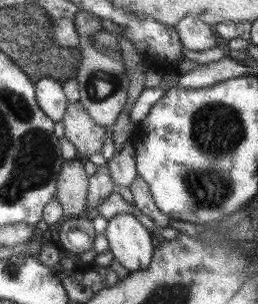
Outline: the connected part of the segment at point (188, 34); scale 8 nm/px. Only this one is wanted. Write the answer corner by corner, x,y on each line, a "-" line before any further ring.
196,17
184,18
184,20
176,26
176,30
180,35
182,46
190,51
206,51
218,47
220,37
213,27
202,23

